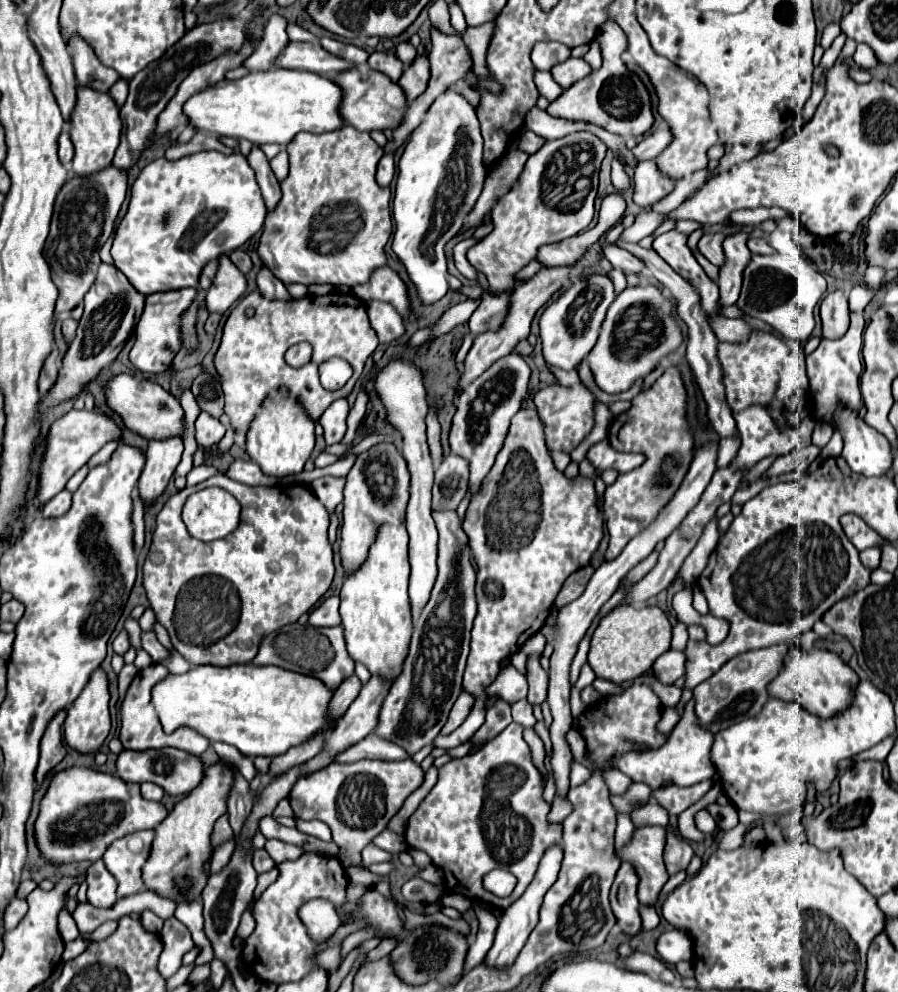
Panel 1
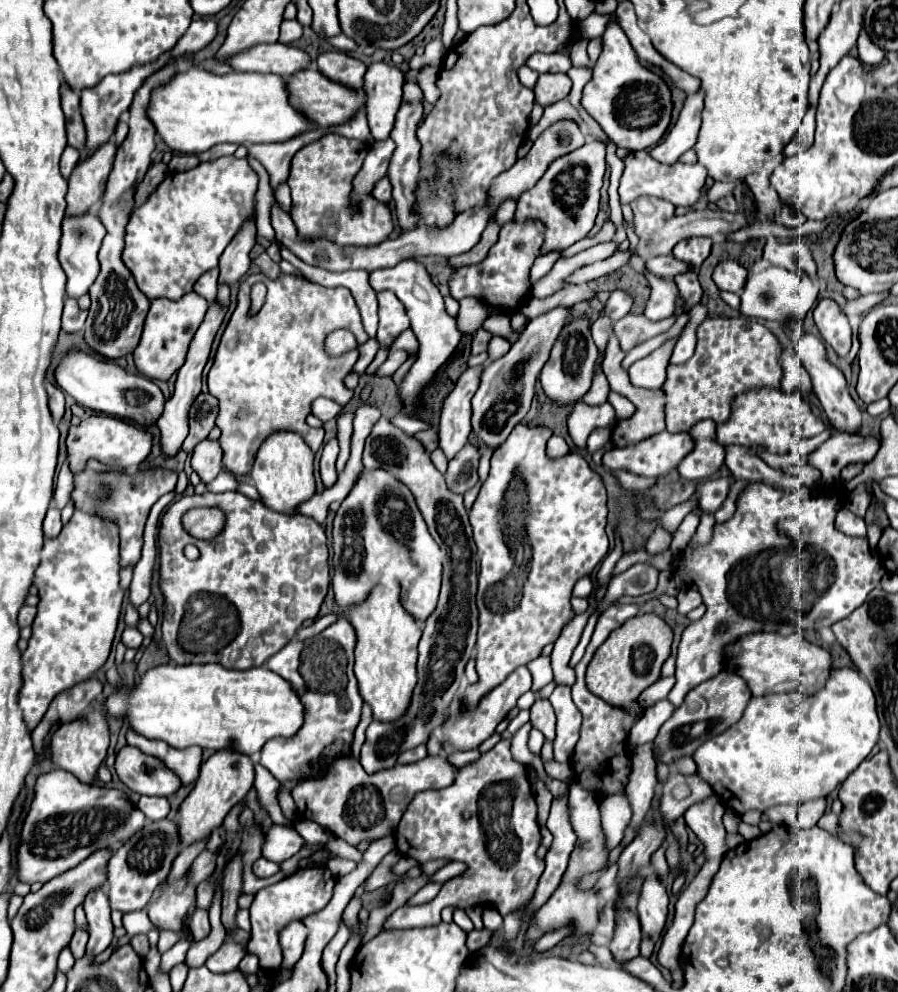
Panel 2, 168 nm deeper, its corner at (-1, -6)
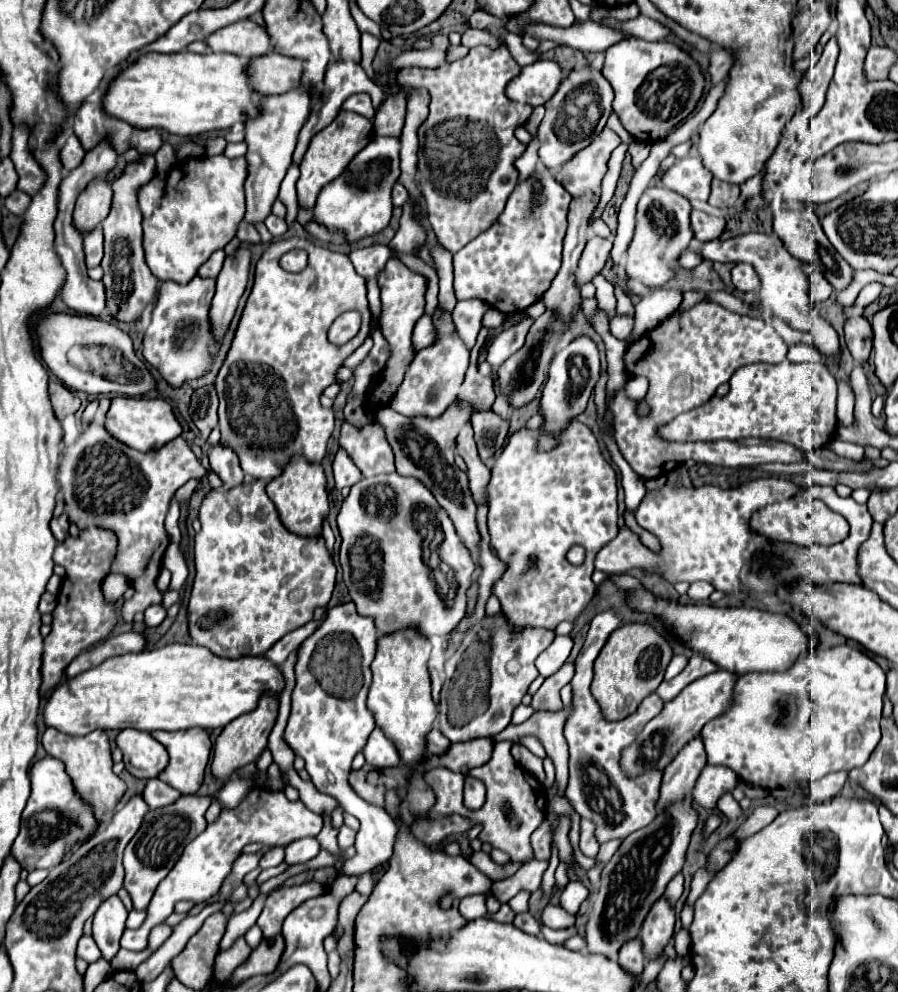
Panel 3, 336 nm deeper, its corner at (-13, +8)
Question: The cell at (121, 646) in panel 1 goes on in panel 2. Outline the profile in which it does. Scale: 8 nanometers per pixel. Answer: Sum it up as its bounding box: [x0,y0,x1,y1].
[123,627,143,649]

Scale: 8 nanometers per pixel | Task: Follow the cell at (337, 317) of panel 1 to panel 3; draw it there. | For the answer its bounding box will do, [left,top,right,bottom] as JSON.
[215,237,371,481]

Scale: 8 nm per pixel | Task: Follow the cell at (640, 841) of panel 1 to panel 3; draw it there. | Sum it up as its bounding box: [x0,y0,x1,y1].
[641,897,675,959]

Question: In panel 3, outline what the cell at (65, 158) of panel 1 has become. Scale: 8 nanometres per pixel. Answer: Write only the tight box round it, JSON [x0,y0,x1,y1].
[61,135,85,173]

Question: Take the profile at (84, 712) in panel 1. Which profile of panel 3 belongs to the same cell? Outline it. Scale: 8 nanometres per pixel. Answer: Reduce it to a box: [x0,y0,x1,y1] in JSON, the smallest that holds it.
[41,727,125,821]

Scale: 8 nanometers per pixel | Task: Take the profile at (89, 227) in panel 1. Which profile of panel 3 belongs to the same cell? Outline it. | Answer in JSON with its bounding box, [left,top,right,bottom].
[83,227,103,269]

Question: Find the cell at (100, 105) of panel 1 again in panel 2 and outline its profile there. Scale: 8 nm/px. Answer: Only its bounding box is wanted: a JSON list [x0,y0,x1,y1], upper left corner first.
[67,141,115,217]

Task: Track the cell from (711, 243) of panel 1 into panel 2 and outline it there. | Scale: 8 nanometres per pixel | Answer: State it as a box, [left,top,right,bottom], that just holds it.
[713,259,747,293]

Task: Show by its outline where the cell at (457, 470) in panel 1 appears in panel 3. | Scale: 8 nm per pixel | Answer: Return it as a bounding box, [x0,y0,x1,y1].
[471,411,509,461]

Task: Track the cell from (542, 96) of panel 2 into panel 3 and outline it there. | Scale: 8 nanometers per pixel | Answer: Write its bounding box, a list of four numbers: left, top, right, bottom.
[507,61,567,107]

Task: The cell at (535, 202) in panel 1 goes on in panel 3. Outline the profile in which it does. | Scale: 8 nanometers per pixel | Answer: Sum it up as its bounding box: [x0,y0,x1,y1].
[555,127,619,199]

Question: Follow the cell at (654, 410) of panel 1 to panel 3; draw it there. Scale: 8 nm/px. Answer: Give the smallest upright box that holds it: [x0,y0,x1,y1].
[593,275,617,321]

